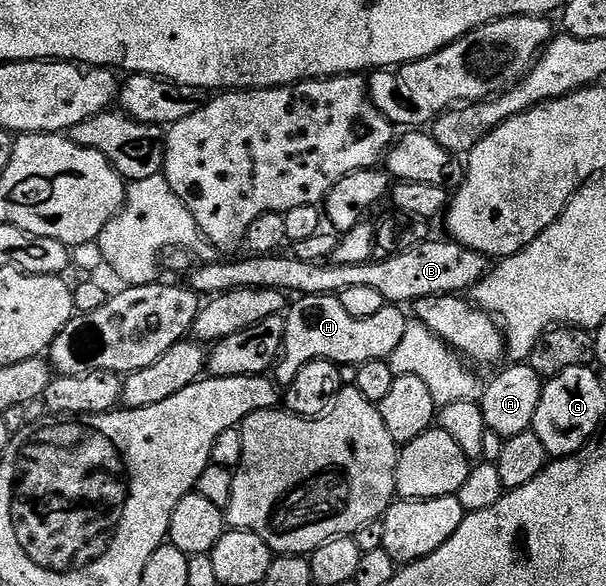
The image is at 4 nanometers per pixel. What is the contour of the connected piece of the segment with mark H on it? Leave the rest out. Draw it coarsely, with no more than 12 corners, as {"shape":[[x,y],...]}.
{"shape":[[339,295],[300,296],[274,369],[289,386],[307,364],[387,360],[409,317],[354,318]]}

